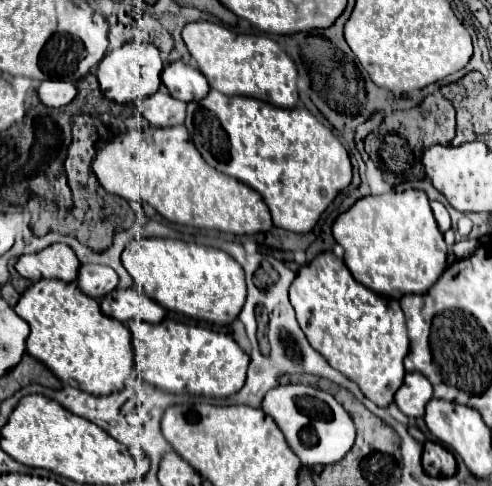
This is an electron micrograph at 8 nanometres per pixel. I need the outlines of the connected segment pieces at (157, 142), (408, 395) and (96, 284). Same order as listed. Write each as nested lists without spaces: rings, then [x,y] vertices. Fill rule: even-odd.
[[[146,126],[142,128],[144,144],[126,144],[122,136],[119,134],[112,142],[104,144],[92,162],[92,170],[106,192],[126,200],[148,202],[168,222],[182,226],[236,236],[268,232],[272,228],[270,210],[262,196],[250,186],[208,166],[198,154],[186,126]]]
[[[406,374],[404,384],[398,388],[394,402],[408,418],[424,416],[424,408],[432,398],[432,386],[422,374]]]
[[[84,264],[78,270],[78,280],[82,292],[86,292],[90,298],[104,298],[118,286],[118,274],[110,266],[102,264]]]

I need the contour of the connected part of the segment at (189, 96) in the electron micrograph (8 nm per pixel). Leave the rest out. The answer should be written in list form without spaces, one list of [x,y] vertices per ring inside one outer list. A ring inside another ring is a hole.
[[[174,62],[168,68],[164,68],[162,82],[168,88],[170,96],[182,102],[202,100],[210,92],[210,86],[204,74],[184,62]]]

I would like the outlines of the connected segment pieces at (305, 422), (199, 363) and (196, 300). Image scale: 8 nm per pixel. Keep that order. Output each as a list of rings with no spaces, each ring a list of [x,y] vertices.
[[[306,384],[276,386],[266,394],[262,410],[274,418],[274,422],[286,436],[286,442],[292,446],[294,454],[302,460],[304,466],[334,464],[342,460],[354,444],[356,428],[350,414],[334,400],[332,394],[318,388]]]
[[[162,320],[158,326],[148,322],[130,322],[134,362],[140,378],[158,390],[172,394],[200,394],[200,396],[230,396],[246,382],[248,356],[226,334],[188,326],[174,320]]]
[[[134,238],[122,252],[122,264],[142,294],[154,298],[162,308],[188,318],[230,324],[236,320],[246,300],[242,266],[218,248],[170,238]]]

